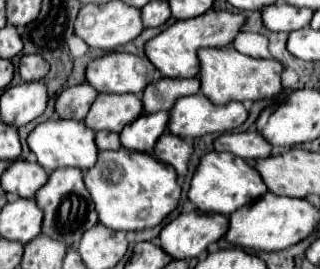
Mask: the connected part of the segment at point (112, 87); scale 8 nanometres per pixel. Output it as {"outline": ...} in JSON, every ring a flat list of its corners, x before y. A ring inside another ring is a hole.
{"outline":[[107,53,87,67,87,83,99,93,141,93,149,83,155,83,161,73,147,61,129,53]]}

